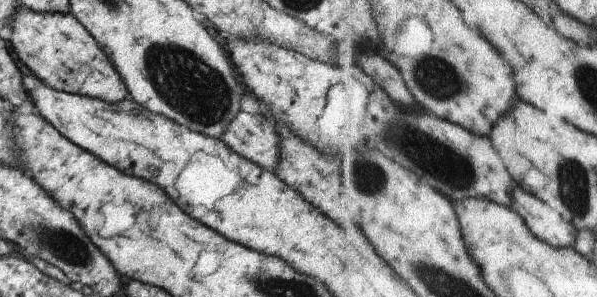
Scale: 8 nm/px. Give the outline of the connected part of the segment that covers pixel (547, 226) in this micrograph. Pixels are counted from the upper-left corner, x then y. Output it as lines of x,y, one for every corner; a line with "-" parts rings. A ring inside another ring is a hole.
517,183
512,190
513,208
517,209
537,236
558,247
575,247
580,233
553,205

